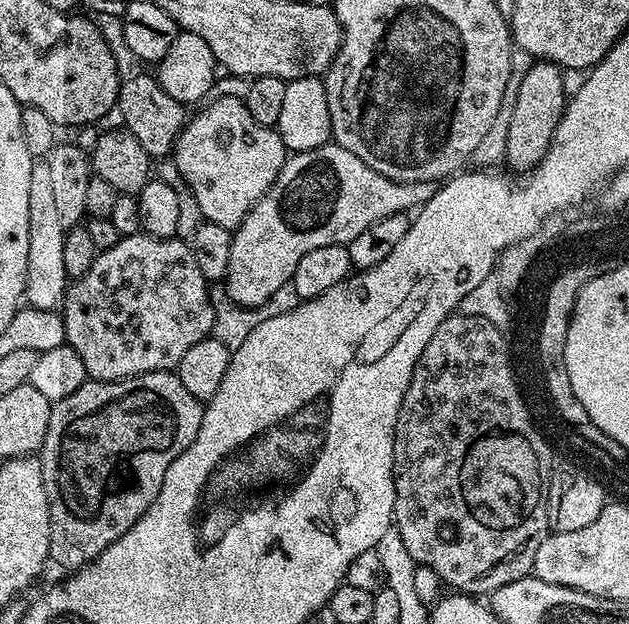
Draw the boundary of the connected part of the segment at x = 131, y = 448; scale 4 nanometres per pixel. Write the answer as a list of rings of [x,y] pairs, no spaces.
[[[172,371],[148,372],[142,376],[133,376],[130,380],[89,380],[75,394],[67,394],[67,398],[56,401],[51,410],[51,418],[47,422],[47,438],[40,450],[39,459],[43,470],[43,486],[47,490],[47,506],[49,507],[49,558],[55,565],[65,570],[76,570],[85,564],[90,564],[111,542],[118,540],[127,529],[132,526],[142,514],[151,506],[163,484],[167,466],[175,460],[195,440],[199,432],[201,419],[205,409],[202,401],[196,400],[183,387],[183,382]]]

